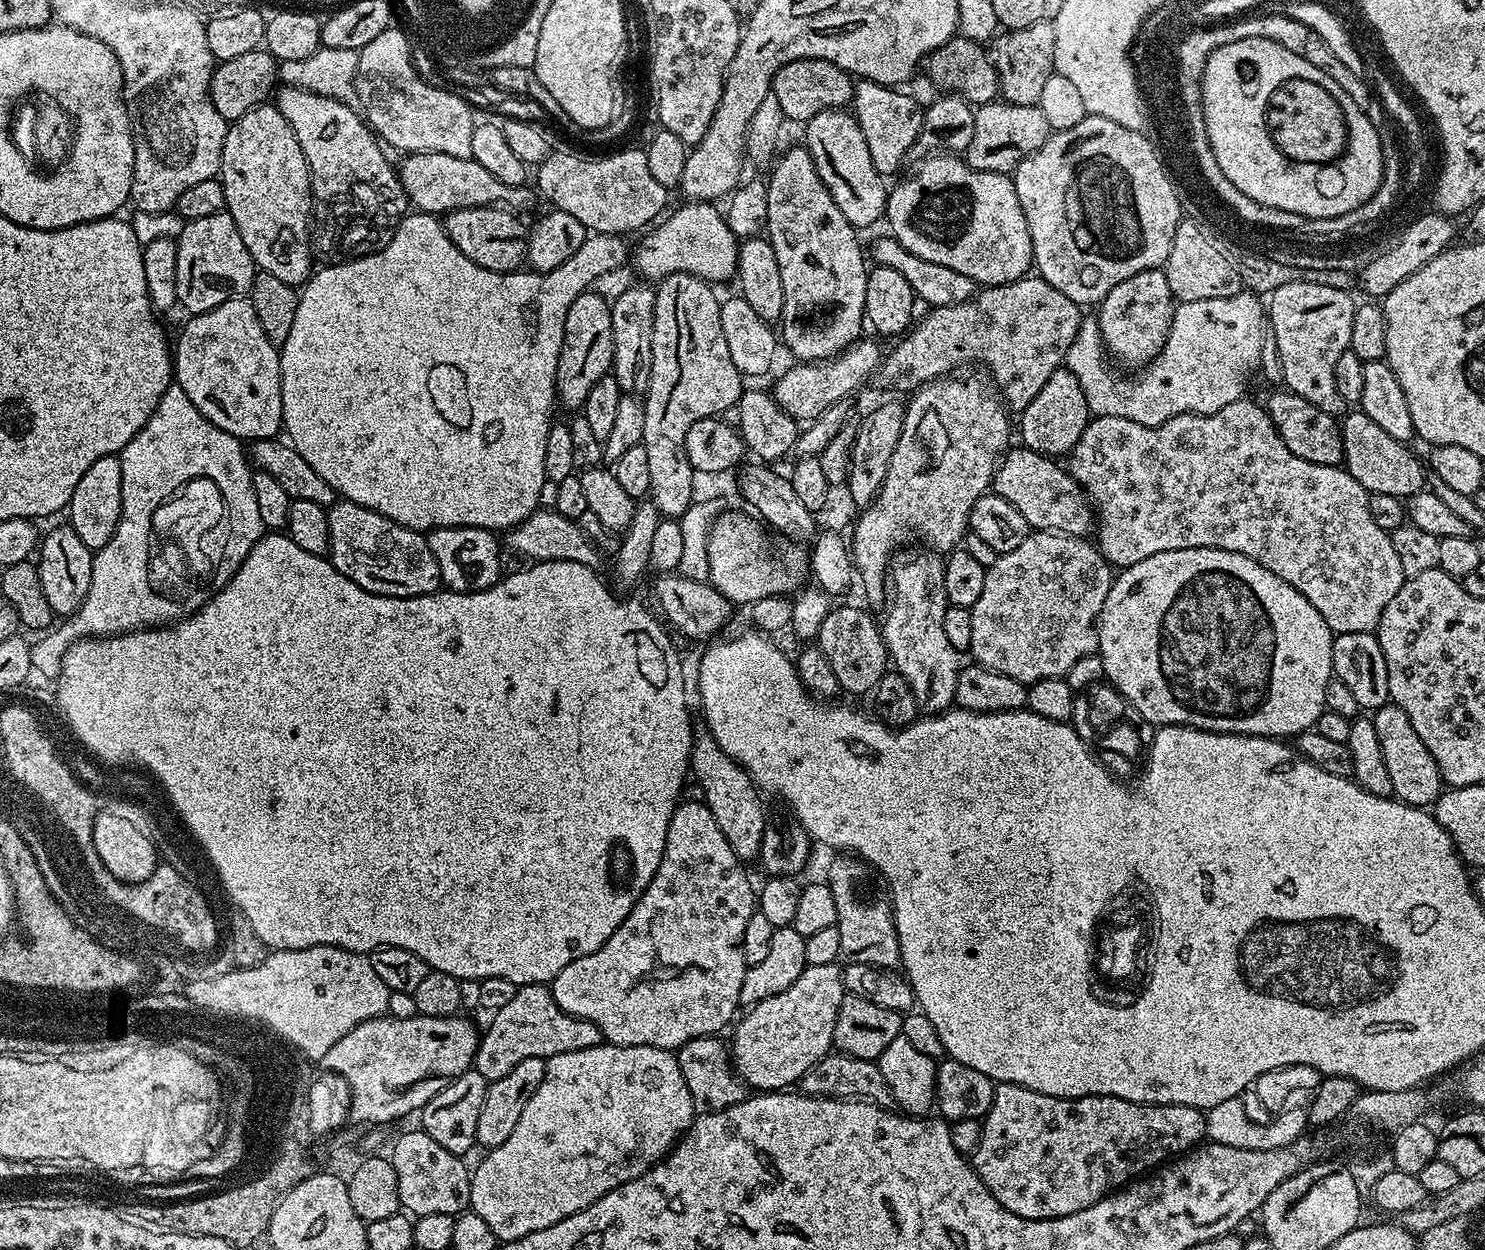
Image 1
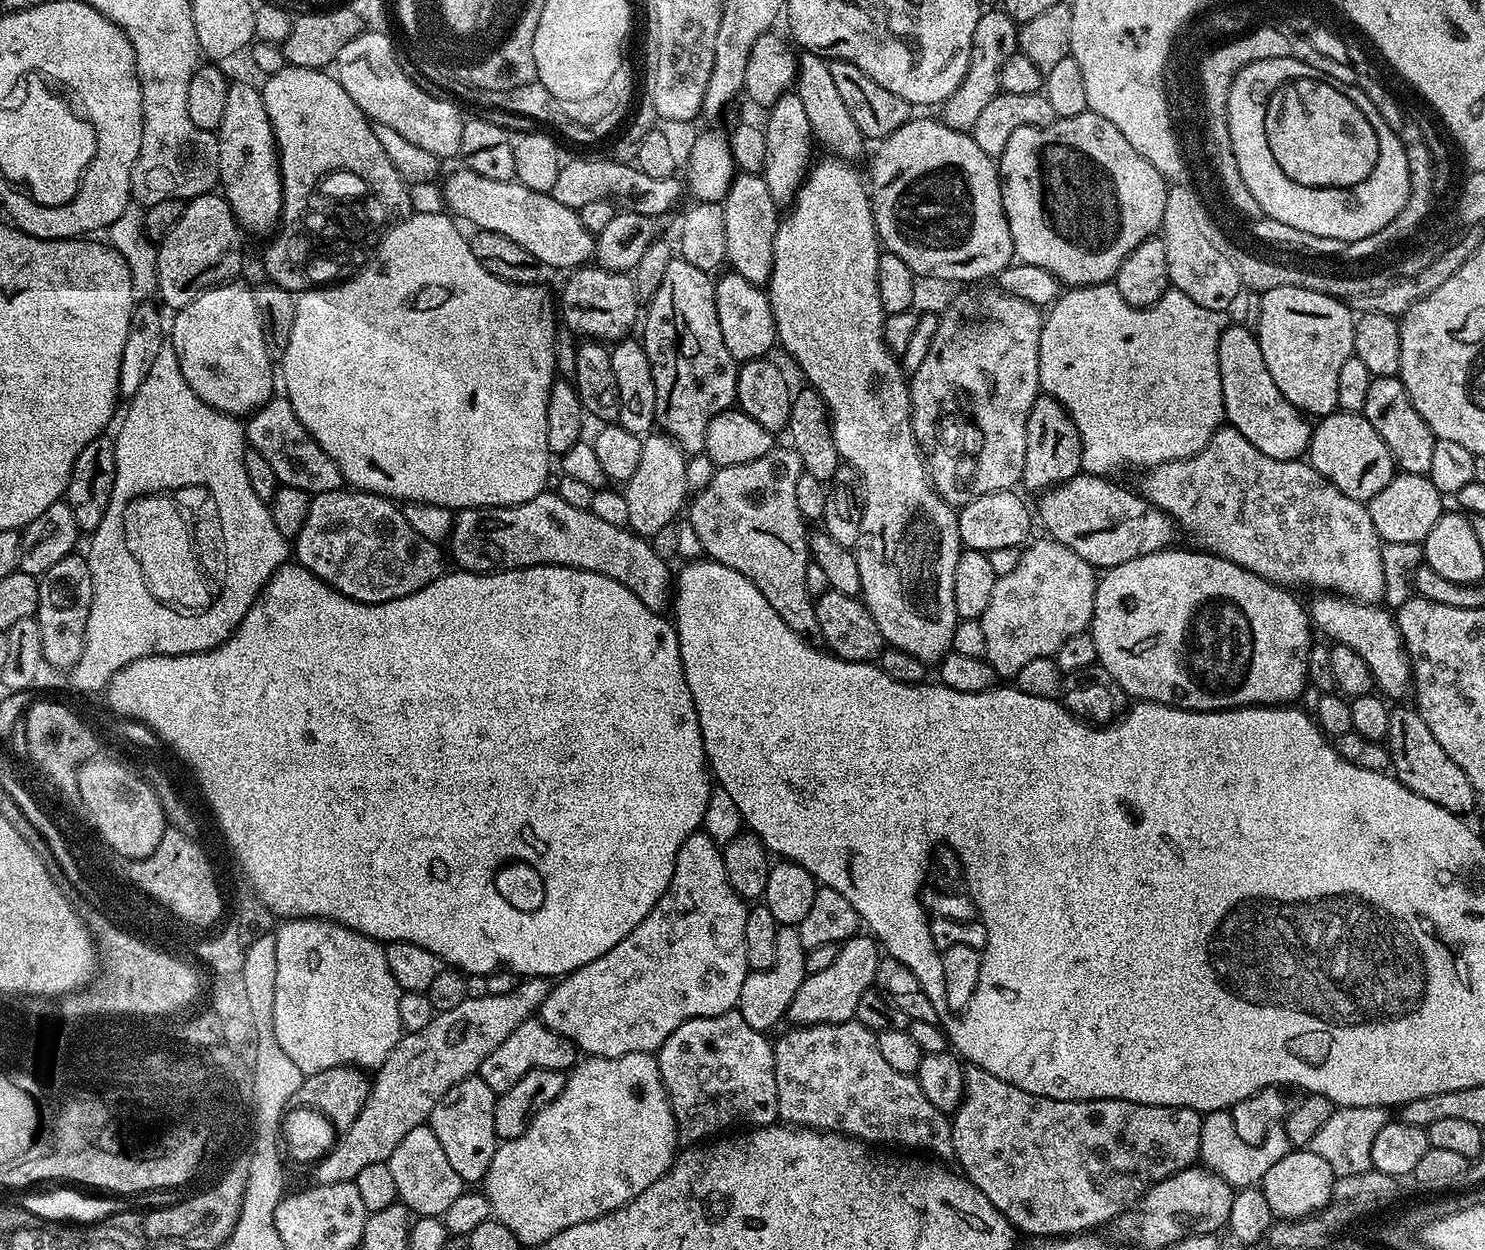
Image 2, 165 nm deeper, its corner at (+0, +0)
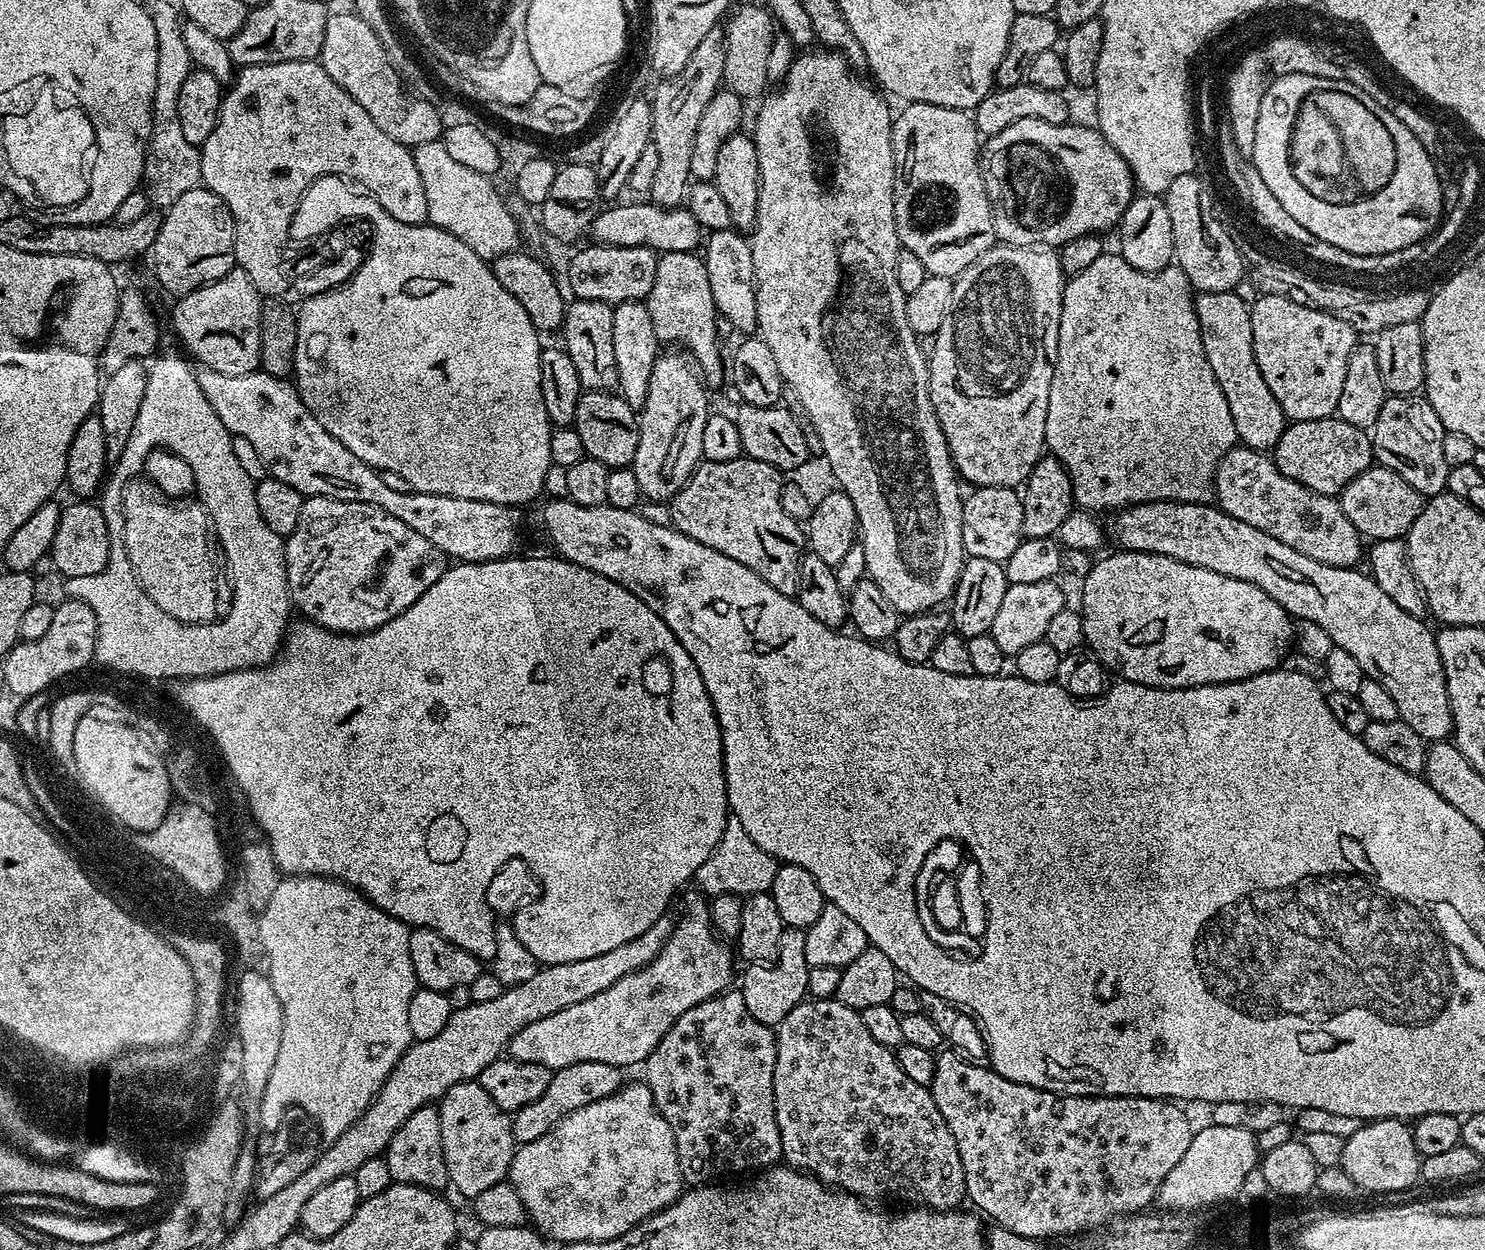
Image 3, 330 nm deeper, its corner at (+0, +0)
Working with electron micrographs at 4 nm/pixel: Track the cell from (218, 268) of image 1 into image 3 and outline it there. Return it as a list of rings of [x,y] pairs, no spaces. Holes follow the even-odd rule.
[[[203,186],[186,190],[186,194],[163,213],[151,260],[156,267],[157,282],[172,298],[190,294],[233,271],[237,267],[236,231],[226,202]]]

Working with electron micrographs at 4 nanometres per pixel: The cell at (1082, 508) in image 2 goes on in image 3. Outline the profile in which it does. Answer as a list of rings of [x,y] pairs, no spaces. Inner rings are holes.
[[[1159,500],[1158,502],[1146,502],[1145,504],[1132,504],[1129,508],[1121,508],[1115,513],[1112,520],[1112,536],[1117,540],[1119,547],[1125,552],[1149,552],[1152,556],[1165,556],[1174,558],[1178,562],[1186,562],[1190,566],[1198,566],[1206,570],[1214,570],[1214,574],[1226,574],[1226,578],[1238,578],[1238,582],[1250,582],[1250,586],[1258,586],[1258,590],[1266,590],[1278,606],[1282,606],[1288,612],[1288,615],[1296,620],[1305,620],[1306,622],[1315,622],[1330,634],[1333,645],[1342,650],[1347,650],[1362,666],[1365,677],[1374,682],[1382,682],[1382,687],[1388,691],[1390,698],[1394,698],[1394,706],[1398,706],[1399,720],[1406,722],[1417,734],[1426,742],[1435,742],[1437,740],[1446,740],[1452,734],[1452,711],[1450,710],[1450,698],[1446,690],[1446,674],[1442,670],[1442,658],[1438,658],[1438,646],[1436,645],[1436,632],[1427,628],[1424,620],[1414,618],[1414,614],[1406,614],[1406,610],[1398,607],[1389,596],[1382,591],[1382,586],[1372,580],[1367,571],[1359,567],[1335,568],[1326,566],[1326,562],[1314,562],[1314,558],[1306,558],[1306,554],[1298,554],[1294,546],[1286,546],[1286,542],[1278,542],[1278,538],[1270,538],[1270,534],[1263,530],[1257,530],[1255,526],[1250,526],[1247,522],[1238,522],[1238,518],[1230,518],[1215,503],[1191,504],[1190,502],[1178,502],[1177,500]]]

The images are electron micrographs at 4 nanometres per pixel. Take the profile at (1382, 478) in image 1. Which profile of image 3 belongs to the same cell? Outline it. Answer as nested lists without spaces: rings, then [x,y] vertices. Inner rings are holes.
[[[1327,416],[1317,420],[1294,420],[1285,427],[1282,438],[1278,438],[1274,449],[1274,459],[1278,470],[1286,474],[1286,478],[1294,478],[1302,486],[1314,490],[1318,494],[1339,497],[1342,491],[1358,474],[1373,467],[1372,437],[1365,429],[1350,426],[1350,422],[1340,419],[1339,416]]]

